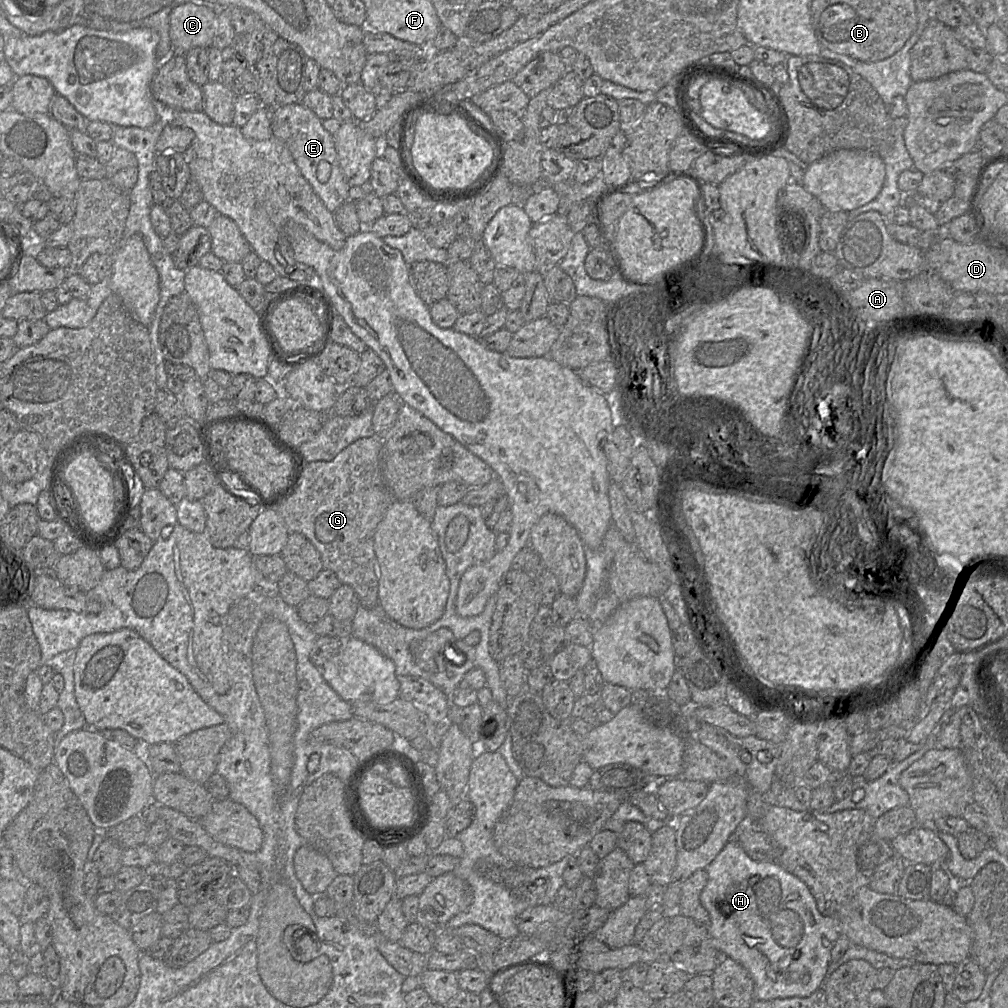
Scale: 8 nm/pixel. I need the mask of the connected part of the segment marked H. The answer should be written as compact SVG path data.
M730 840L705 869L708 882L701 901L710 916L708 930L714 947L740 963L754 983L754 999L807 997L821 989L828 977L831 950L841 933L834 918L820 913L808 886L778 862L752 859L736 840Z

